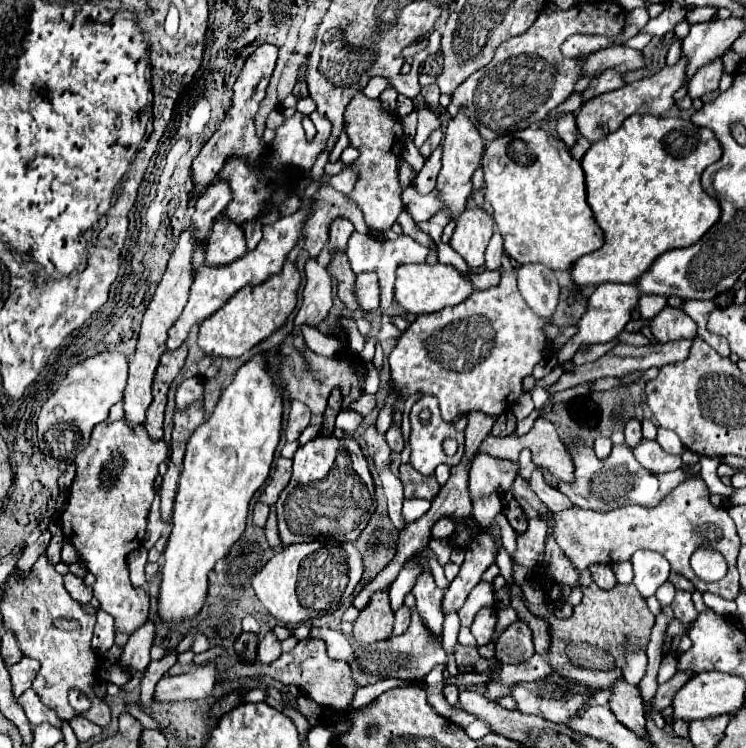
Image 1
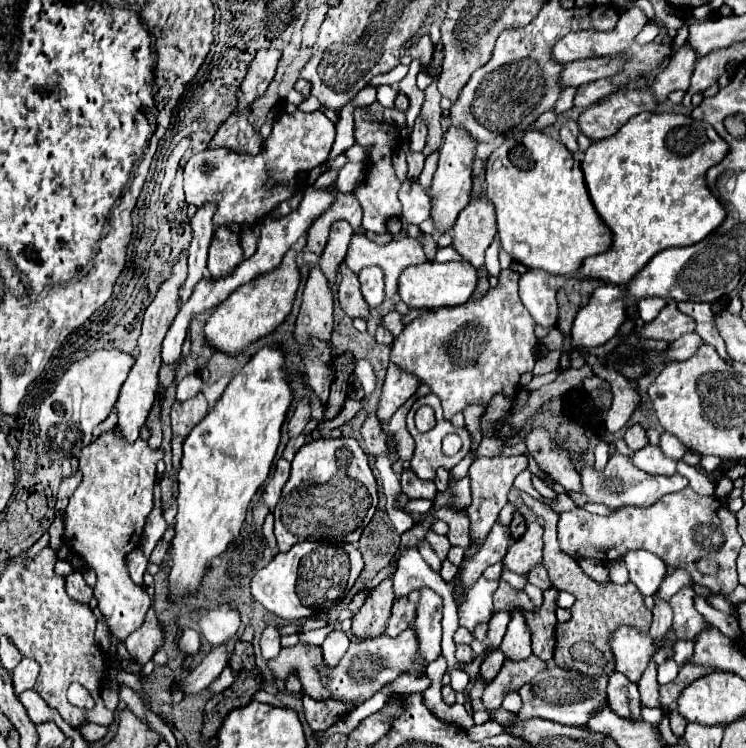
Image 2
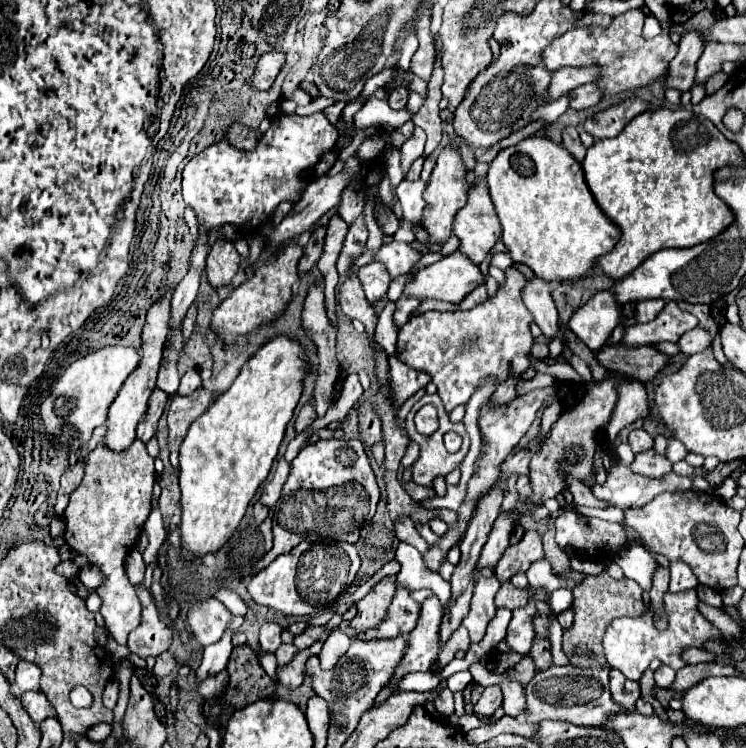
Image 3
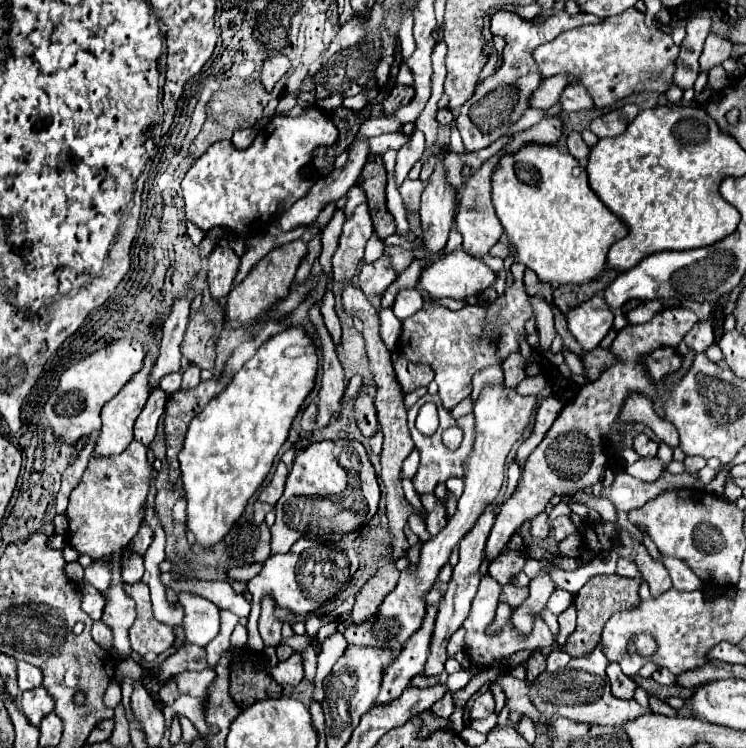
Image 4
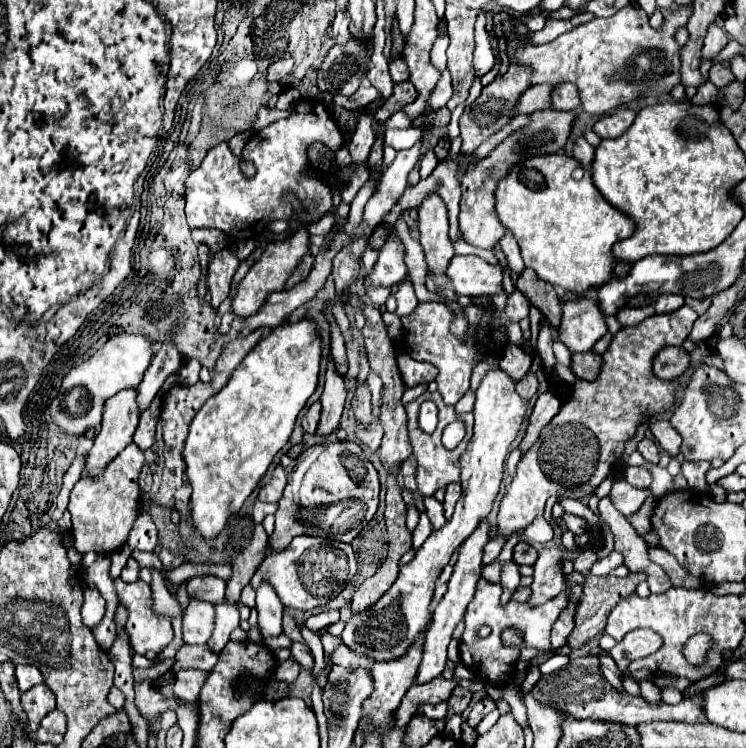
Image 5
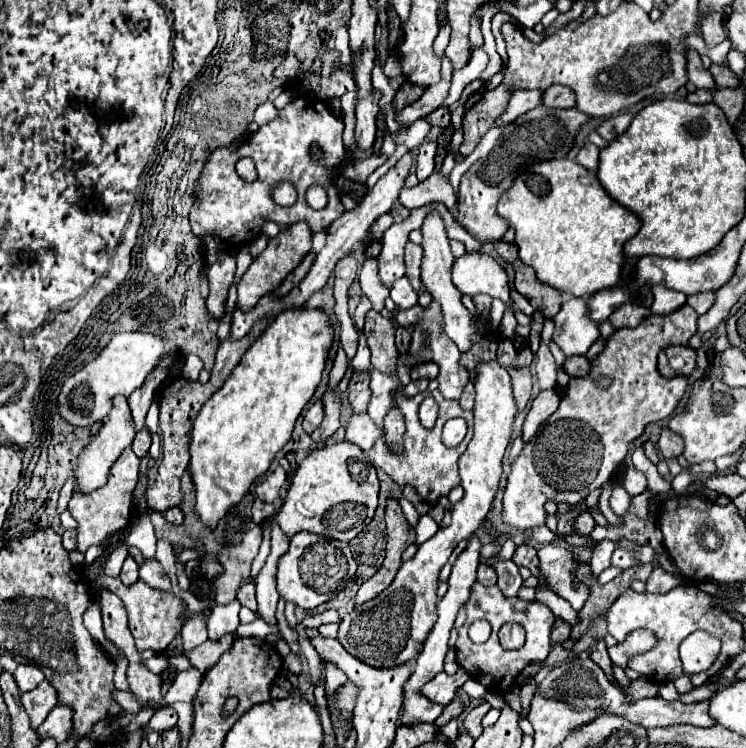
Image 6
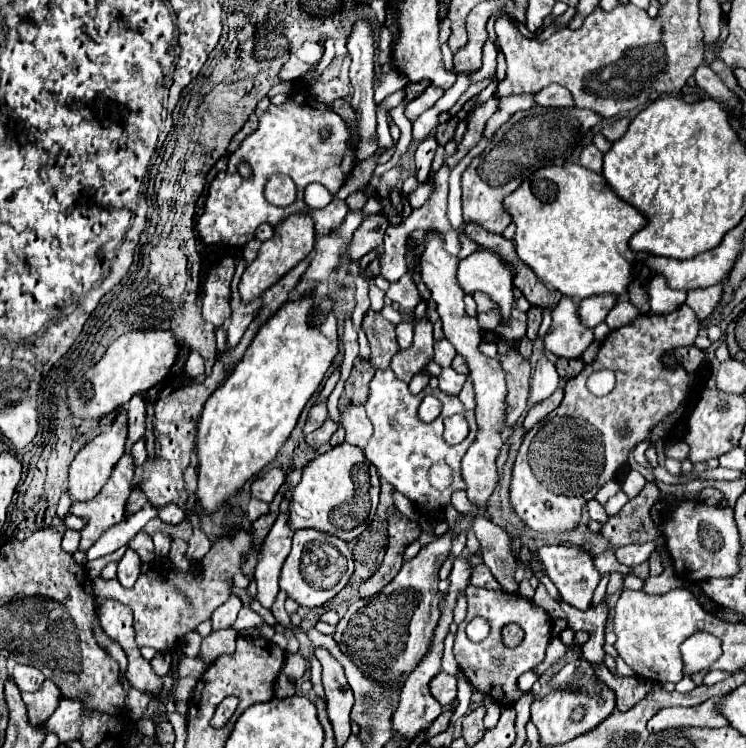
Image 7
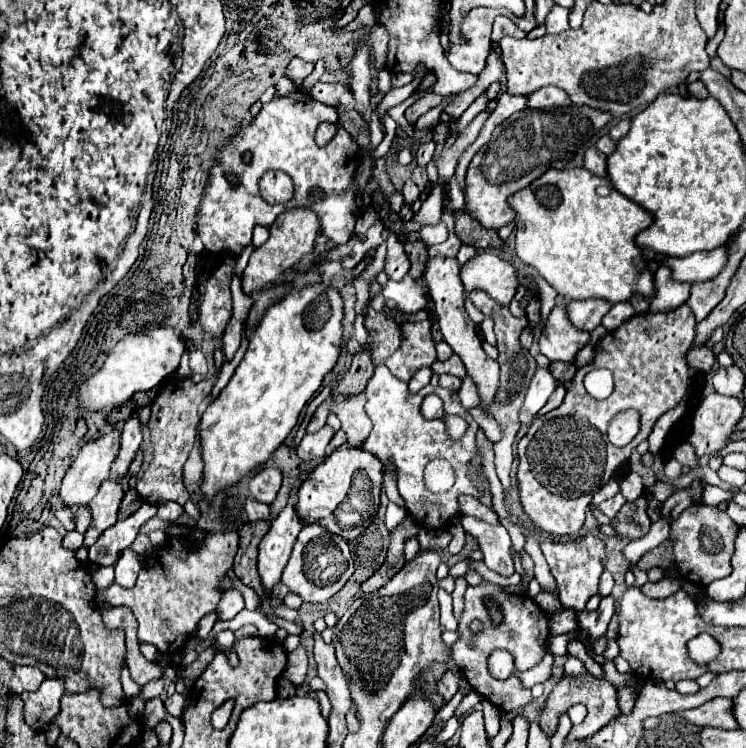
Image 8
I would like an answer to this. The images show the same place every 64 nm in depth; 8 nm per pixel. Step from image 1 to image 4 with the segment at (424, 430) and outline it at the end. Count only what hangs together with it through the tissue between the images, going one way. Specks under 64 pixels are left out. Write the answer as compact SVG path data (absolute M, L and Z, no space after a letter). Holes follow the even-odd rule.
M426 394L426 396L422 396L422 398L408 410L408 428L410 428L410 434L412 434L412 440L414 440L416 448L420 450L420 466L418 466L418 472L416 472L414 480L412 480L418 494L432 494L438 482L446 482L446 478L450 478L450 476L462 476L462 474L464 474L462 462L464 462L466 456L472 452L472 444L474 444L474 414L468 414L468 416L464 416L464 418L460 418L460 420L454 420L454 418L450 416L450 412L444 410L440 396L430 396L430 394ZM426 402L434 402L436 408L438 408L438 414L440 414L440 426L438 426L436 434L432 434L432 436L420 434L420 432L416 430L416 426L414 426L414 420L416 420L416 414L418 414L420 406L426 404ZM458 422L460 422L460 428L464 430L464 442L460 444L458 450L452 452L452 450L448 450L448 448L442 444L442 432L444 432L446 428L450 428L450 426L458 426Z

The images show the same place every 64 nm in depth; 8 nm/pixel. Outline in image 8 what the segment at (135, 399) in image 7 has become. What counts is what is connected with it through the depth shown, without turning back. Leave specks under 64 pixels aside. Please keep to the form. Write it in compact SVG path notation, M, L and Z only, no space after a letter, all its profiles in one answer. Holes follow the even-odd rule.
M136 406L130 414L130 418L126 420L124 428L122 428L122 446L120 446L120 454L118 458L114 460L112 464L112 474L110 474L110 480L116 480L120 476L124 476L128 472L128 466L136 454L136 450L140 448L142 444L142 422L140 422L140 416L138 416L140 408Z

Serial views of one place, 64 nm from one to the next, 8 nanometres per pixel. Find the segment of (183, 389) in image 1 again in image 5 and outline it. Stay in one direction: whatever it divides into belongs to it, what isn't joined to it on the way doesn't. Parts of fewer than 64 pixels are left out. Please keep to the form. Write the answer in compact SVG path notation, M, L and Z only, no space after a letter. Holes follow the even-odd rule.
M188 360L182 368L180 368L180 380L182 380L182 384L184 386L192 386L192 384L196 384L200 378L198 378L198 372L200 372L200 362L198 360Z

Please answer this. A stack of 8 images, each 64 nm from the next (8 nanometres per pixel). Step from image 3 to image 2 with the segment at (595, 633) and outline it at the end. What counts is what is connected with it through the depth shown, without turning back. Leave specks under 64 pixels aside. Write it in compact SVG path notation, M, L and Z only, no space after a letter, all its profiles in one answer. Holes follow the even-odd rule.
M520 492L524 504L542 518L542 526L544 526L544 566L550 574L550 580L556 588L568 590L576 596L576 602L572 606L572 618L564 624L556 624L556 648L554 648L554 662L564 668L564 670L572 670L578 674L594 674L598 672L598 676L606 674L614 674L616 672L616 660L610 648L610 636L616 628L620 626L632 626L638 632L646 632L652 624L652 612L644 606L644 596L640 594L640 590L628 582L628 584L598 584L594 580L590 580L582 568L576 564L574 558L570 558L568 554L564 554L558 548L558 540L556 540L556 522L558 522L558 514L554 510L550 510L544 502L532 498L526 492Z

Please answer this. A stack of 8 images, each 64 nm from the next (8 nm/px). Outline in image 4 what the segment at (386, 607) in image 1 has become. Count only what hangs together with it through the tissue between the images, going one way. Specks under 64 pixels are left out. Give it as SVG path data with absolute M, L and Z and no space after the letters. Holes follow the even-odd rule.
M388 562L362 586L362 592L358 594L354 610L350 614L354 624L372 620L376 616L384 598L394 590L394 586L398 582L398 576L400 576L400 572L394 568L392 562Z

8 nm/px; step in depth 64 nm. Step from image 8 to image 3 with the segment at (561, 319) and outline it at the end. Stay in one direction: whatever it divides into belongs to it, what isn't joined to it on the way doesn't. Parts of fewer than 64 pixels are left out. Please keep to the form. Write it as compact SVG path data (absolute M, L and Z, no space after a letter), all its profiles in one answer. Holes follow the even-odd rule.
M602 290L574 312L568 326L590 350L600 350L618 322L620 310L616 296L612 290Z

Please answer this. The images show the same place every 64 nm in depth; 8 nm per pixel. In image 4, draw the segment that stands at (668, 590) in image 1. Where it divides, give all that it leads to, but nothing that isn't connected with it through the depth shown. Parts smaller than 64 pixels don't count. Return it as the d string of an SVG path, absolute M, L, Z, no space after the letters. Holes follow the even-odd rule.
M664 558L662 564L668 568L672 584L676 590L700 590L702 582L696 578L696 574L690 570L690 566L678 558Z

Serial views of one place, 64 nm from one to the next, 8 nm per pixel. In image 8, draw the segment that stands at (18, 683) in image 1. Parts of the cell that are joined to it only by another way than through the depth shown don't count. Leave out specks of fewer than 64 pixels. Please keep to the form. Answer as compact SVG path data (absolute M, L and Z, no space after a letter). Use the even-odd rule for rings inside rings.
M14 666L14 674L20 678L22 682L22 688L28 690L28 692L34 692L40 688L40 684L44 682L44 674L34 668L34 666Z

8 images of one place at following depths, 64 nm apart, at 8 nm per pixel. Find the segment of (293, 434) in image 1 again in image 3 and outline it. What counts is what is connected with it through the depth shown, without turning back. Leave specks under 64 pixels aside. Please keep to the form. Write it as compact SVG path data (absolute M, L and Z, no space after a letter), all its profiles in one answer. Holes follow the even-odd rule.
M304 404L302 410L298 412L296 416L296 422L294 422L294 430L300 434L306 426L310 426L312 422L316 420L316 412L314 412L314 406L312 404Z

